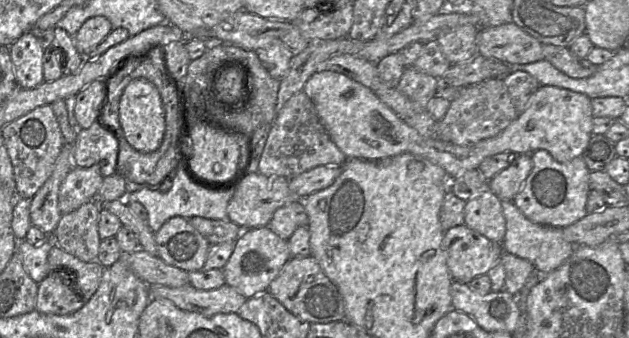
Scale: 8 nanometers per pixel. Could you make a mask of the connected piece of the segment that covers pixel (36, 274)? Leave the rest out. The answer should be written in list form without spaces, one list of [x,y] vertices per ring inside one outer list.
[[[48,237],[42,244],[32,245],[26,240],[18,242],[17,252],[28,275],[40,283],[49,273],[49,251],[54,245],[52,237]]]

